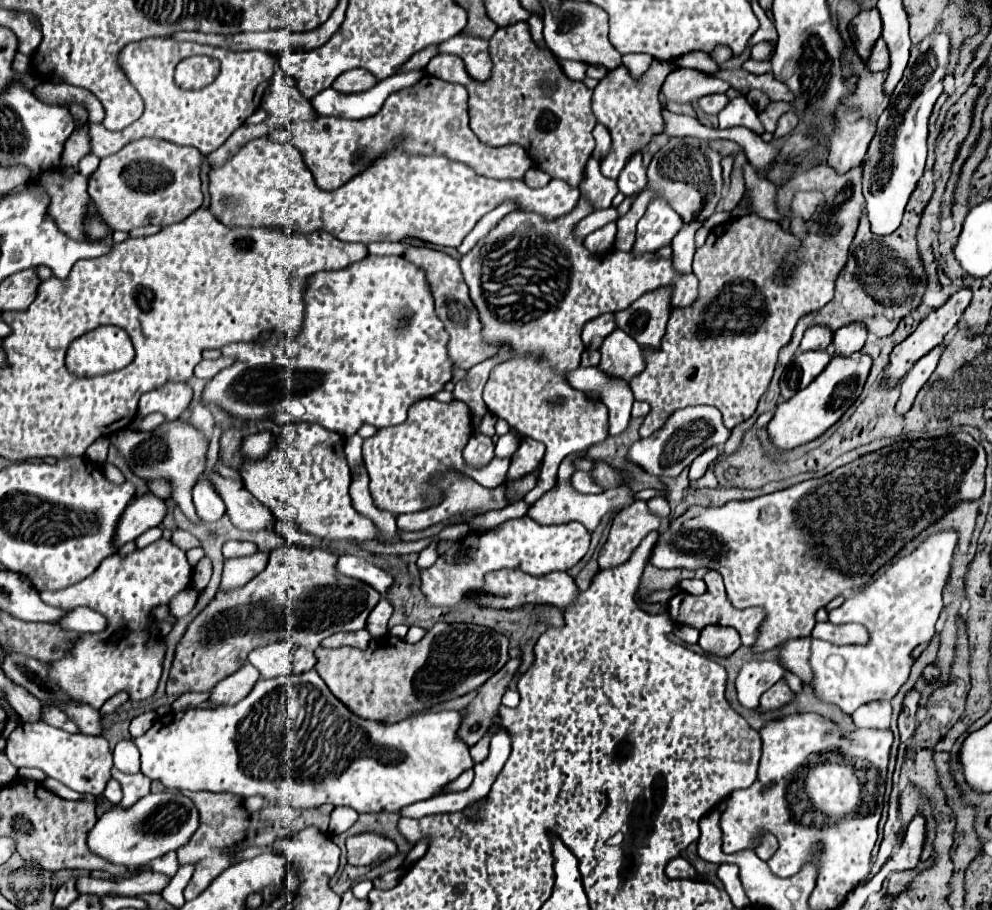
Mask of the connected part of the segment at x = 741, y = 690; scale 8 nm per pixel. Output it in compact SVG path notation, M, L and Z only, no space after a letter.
M772 661L744 663L736 679L738 701L748 709L758 707L762 693L768 691L782 677L784 677L784 669Z

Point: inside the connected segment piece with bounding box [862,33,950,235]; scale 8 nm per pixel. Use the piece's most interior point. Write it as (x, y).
(895, 160)

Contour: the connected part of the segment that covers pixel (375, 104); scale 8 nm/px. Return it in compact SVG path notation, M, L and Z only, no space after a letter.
M422 69L412 71L412 73L392 75L360 93L338 93L336 89L330 87L312 99L312 107L316 109L318 115L332 115L332 117L353 120L366 119L380 111L384 99L390 95L390 91L408 87L410 83L416 83L422 75L424 75Z

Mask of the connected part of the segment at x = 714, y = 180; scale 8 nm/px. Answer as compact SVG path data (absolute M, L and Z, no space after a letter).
M674 137L670 139L650 161L648 167L648 185L646 189L636 197L632 203L632 209L616 221L617 233L614 241L614 249L618 251L630 251L636 240L636 223L644 215L648 203L656 197L662 197L670 203L670 207L682 215L684 227L682 231L672 239L672 263L674 269L680 275L692 273L692 257L696 251L694 245L694 233L700 229L702 221L710 217L716 211L718 201L722 199L722 165L720 165L720 153L710 149L706 141L694 141L692 137Z

